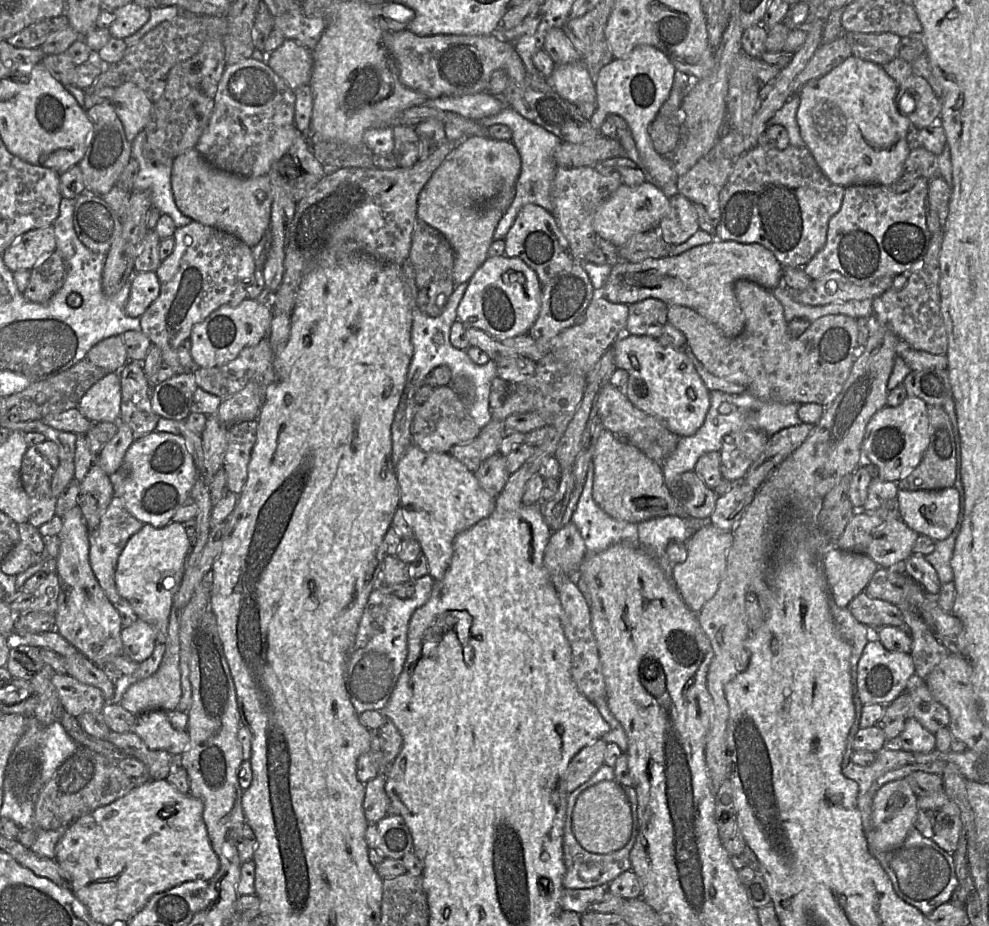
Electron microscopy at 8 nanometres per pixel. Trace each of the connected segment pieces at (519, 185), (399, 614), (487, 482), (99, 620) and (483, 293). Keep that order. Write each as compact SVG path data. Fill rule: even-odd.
M505 107L505 109L503 109L500 113L484 117L477 122L486 127L495 124L504 124L508 126L512 130L511 142L518 150L521 158L521 169L515 184L513 199L508 208L503 212L493 235L495 240L504 240L506 234L513 225L518 212L524 205L535 204L552 213L553 202L550 191L556 171L554 151L557 146L562 143L562 141L556 135L548 132L543 127L522 117L510 107Z
M424 575L414 580L412 597L398 599L374 588L365 604L346 670L346 686L358 715L368 710L382 711L386 707L408 654L408 625L413 613L426 603L433 589L434 579Z
M497 452L482 461L480 468L474 472L479 485L490 496L497 498L509 477L505 456Z
M78 506L62 517L59 553L54 569L59 578L60 594L55 613L56 630L92 663L106 671L111 660L123 655L122 623L119 613L108 600L89 562L89 529Z
M489 256L467 283L457 308L457 320L498 338L528 333L541 308L542 283L536 272L517 257Z

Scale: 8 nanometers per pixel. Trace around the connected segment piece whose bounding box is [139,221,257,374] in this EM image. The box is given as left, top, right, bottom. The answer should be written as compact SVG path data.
M193 221L176 228L173 252L156 270L160 282L157 299L139 317L141 332L157 346L162 359L176 374L193 372L180 363L177 348L189 339L195 324L202 322L223 305L238 306L247 298L247 287L257 269L249 247L234 235Z

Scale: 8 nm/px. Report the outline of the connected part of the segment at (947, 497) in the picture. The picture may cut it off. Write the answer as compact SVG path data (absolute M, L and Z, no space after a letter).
M949 487L937 491L899 490L899 518L919 535L941 541L952 533L959 513L959 493Z

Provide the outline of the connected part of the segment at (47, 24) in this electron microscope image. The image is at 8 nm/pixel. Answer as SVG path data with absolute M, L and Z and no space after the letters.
M66 15L41 20L32 24L14 36L7 39L7 42L15 48L34 49L39 48L47 36L54 31L69 26L69 20Z

